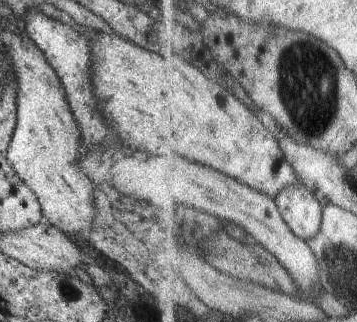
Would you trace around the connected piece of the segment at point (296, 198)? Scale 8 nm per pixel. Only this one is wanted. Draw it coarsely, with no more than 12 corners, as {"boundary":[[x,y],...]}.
{"boundary":[[306,183],[277,200],[289,224],[308,240],[320,233],[325,205]]}

